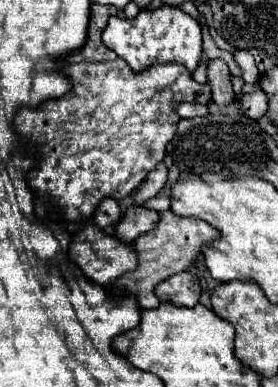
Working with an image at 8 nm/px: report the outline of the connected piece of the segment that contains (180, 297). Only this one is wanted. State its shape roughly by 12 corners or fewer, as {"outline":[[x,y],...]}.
{"outline":[[179,272],[155,286],[161,302],[195,306],[201,284],[191,272]]}

